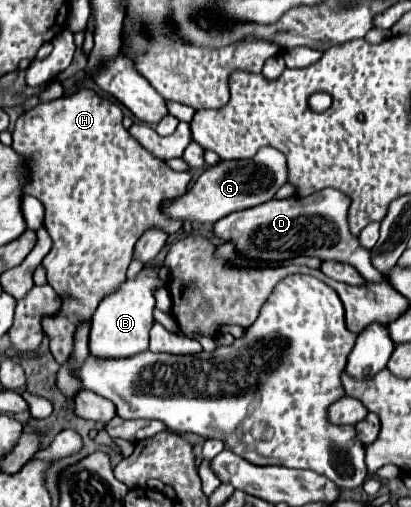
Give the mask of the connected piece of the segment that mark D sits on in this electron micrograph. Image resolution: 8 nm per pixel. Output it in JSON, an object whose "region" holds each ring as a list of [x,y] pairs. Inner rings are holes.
{"region":[[[334,188],[314,192],[306,198],[270,200],[218,220],[214,224],[214,236],[222,242],[234,242],[236,252],[248,260],[282,262],[296,256],[316,256],[320,260],[352,264],[368,282],[386,282],[382,272],[370,264],[368,250],[360,246],[358,238],[350,236],[346,220],[348,204],[350,200]]]}

